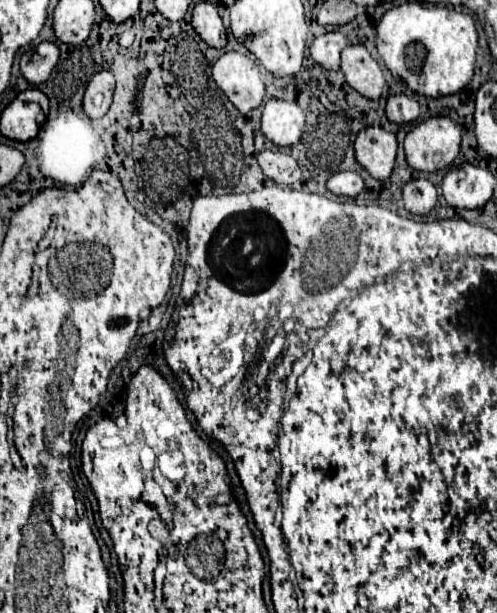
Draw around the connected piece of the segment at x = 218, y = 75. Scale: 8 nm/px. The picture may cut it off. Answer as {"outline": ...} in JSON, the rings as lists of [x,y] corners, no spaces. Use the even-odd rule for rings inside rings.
{"outline":[[[225,52],[213,64],[213,80],[243,114],[261,106],[265,98],[265,84],[261,80],[259,66],[245,54]]]}

